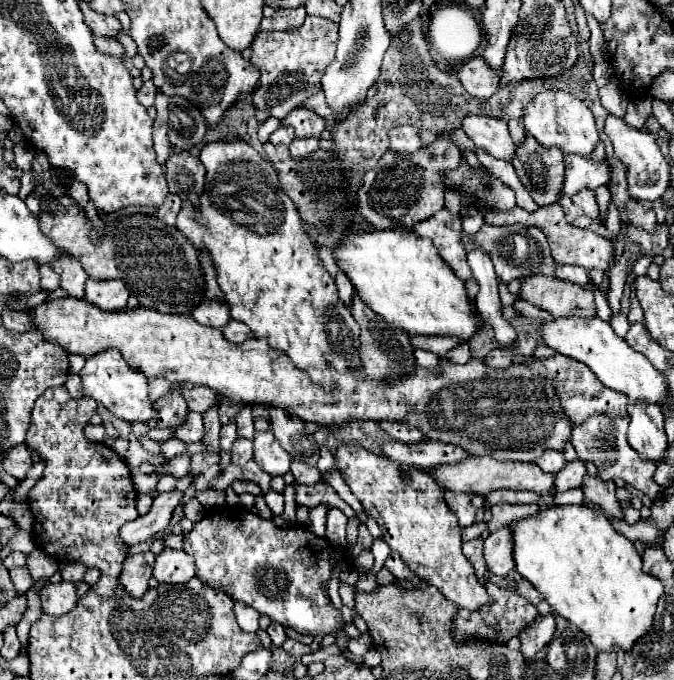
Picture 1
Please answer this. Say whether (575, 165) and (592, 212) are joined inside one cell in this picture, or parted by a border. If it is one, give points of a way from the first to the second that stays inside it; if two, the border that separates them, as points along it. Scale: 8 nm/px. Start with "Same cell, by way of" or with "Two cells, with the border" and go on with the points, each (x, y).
Two cells, with the border (571, 197), (574, 196), (575, 193), (581, 192), (581, 189), (594, 191)

